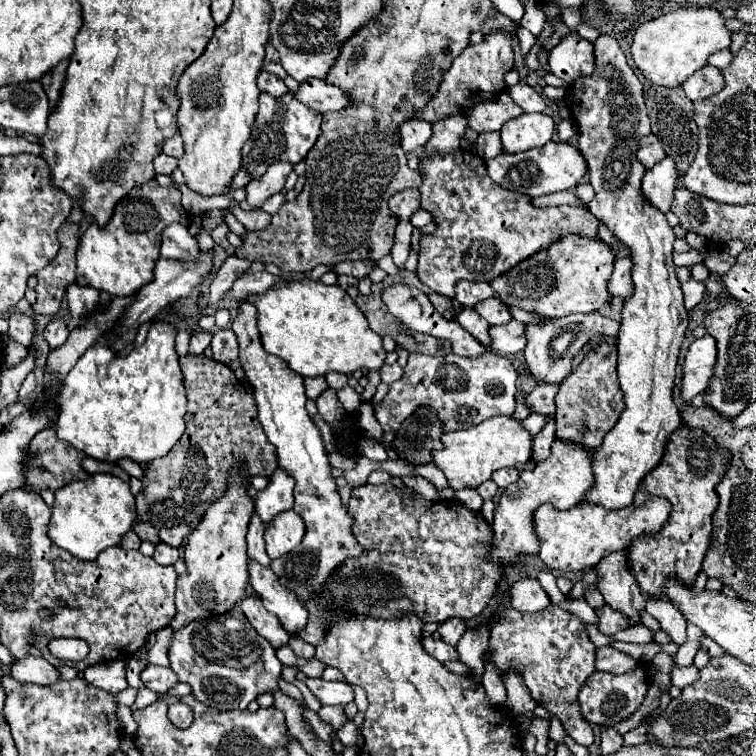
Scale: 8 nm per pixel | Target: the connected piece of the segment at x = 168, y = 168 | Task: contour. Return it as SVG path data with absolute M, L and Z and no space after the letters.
M158 153L158 155L154 157L154 169L156 169L156 173L166 173L166 175L170 175L176 167L178 167L178 159L174 159L174 157L166 155L166 153Z

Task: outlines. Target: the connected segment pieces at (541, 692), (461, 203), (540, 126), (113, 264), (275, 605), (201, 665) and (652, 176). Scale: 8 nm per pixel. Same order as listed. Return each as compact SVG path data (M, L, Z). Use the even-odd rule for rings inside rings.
M550 605L542 613L526 615L508 607L500 621L492 625L488 647L488 651L492 651L492 661L500 667L500 671L504 673L510 667L518 669L534 701L540 703L544 709L556 713L566 733L584 747L592 745L594 733L590 725L584 723L578 703L568 705L568 699L578 699L578 689L596 671L594 649L596 647L584 633L584 623L572 613L560 609L558 605Z
M472 149L420 157L422 209L430 211L436 231L420 239L418 279L432 291L455 296L456 281L492 281L522 259L548 247L562 235L580 233L594 237L598 221L580 207L534 207L532 197L504 189L488 177L484 159ZM472 247L476 251L472 253Z
M522 113L500 129L504 153L520 153L542 147L552 139L552 117L544 113Z
M156 179L134 187L116 203L114 215L104 227L92 223L80 237L76 251L76 283L108 291L114 297L126 297L150 283L152 269L160 257L162 231L172 223L190 225L190 215L182 205L178 215L178 201L178 191L158 185Z
M250 561L248 571L250 571L250 585L260 595L264 607L280 619L282 627L290 635L296 635L298 631L302 631L308 623L308 611L294 597L294 593L278 585L278 577L274 577L270 567L262 567Z
M240 607L222 615L192 621L174 631L168 659L170 669L178 679L192 685L196 699L220 711L248 709L258 695L278 691L278 679L282 677L282 663L278 661L274 647L250 627L250 621Z
M672 157L662 159L658 165L654 165L652 169L644 173L642 191L646 199L662 213L666 213L674 201L676 177L678 177L678 171L676 171L676 163Z

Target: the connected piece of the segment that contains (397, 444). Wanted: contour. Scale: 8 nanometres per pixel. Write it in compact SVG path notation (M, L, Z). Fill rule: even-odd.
M420 407L402 423L400 431L396 431L392 445L400 461L410 465L426 465L434 463L432 451L444 447L440 441L442 433L444 427L436 417L436 411L432 407Z

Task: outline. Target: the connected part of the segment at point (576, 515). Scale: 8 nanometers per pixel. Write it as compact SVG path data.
M650 497L644 505L628 505L622 509L606 509L602 505L580 503L572 509L560 511L554 505L540 505L534 513L534 525L540 539L540 559L546 567L556 571L592 569L602 557L612 551L626 549L630 541L644 533L656 533L670 515L670 501L666 497Z

